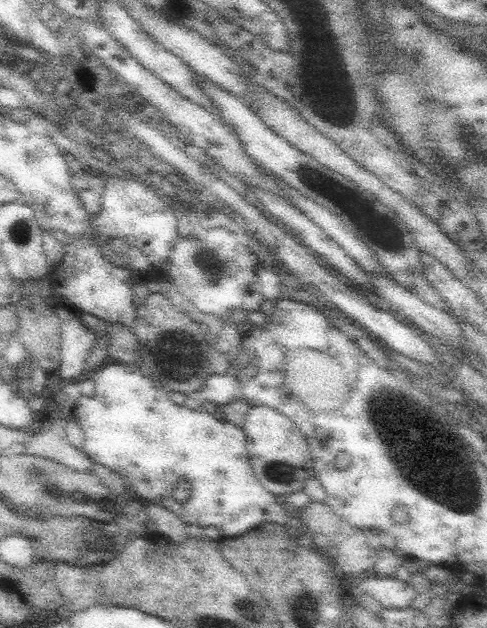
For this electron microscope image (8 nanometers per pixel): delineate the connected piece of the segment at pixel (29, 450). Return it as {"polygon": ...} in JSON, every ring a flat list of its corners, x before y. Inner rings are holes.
{"polygon":[[54,416,54,422,48,430,42,430,28,438,24,444,26,454,30,456,42,456,50,458,54,462,60,462,76,472,86,472,92,470,92,460,88,454,82,452,82,448,74,448,66,440,66,416]]}

